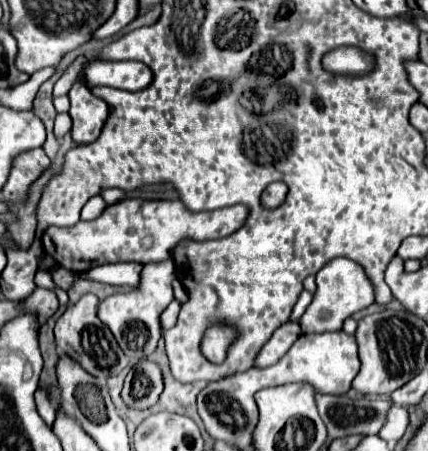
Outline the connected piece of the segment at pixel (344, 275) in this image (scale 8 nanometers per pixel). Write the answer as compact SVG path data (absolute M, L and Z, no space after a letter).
M335 258L317 272L317 290L313 294L313 302L307 306L299 324L301 324L303 334L339 330L345 318L367 308L369 304L373 304L373 286L369 278L365 276L363 268L353 260Z

